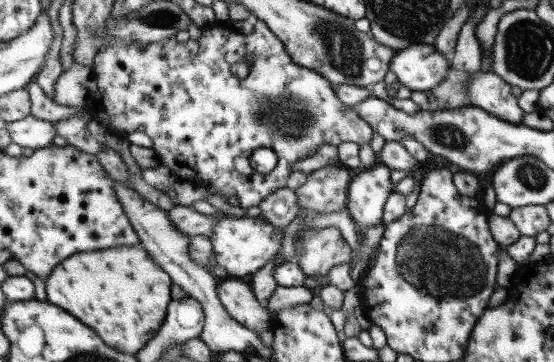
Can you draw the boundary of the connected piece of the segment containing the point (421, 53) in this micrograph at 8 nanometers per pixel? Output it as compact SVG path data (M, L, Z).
M415 44L407 49L397 50L391 60L390 69L399 80L401 89L429 91L446 81L446 77L450 73L450 56L437 51L433 44Z

